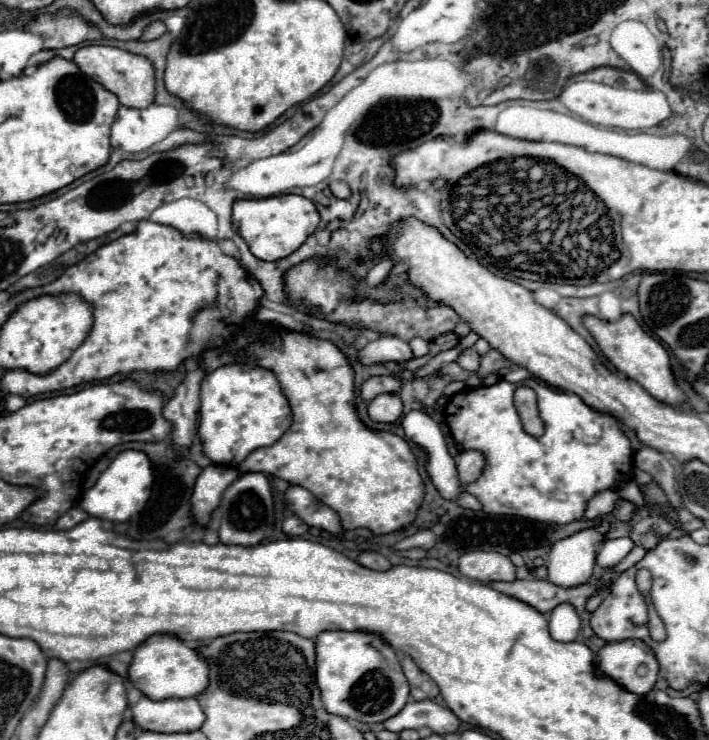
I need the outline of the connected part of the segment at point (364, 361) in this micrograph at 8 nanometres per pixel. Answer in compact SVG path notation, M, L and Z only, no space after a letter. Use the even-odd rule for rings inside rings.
M382 335L358 351L358 363L364 367L388 363L388 361L402 363L402 361L408 361L410 357L412 357L410 345L392 335Z

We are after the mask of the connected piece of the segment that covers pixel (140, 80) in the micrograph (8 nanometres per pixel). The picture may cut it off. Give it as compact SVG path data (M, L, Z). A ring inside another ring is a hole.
M90 45L76 51L74 63L80 67L82 73L92 77L94 81L100 81L106 89L112 89L112 93L116 93L122 105L134 109L146 109L154 103L154 67L146 57L118 47Z

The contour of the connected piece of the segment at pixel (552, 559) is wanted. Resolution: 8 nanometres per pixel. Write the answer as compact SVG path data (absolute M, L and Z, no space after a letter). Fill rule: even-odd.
M608 525L592 529L592 533L576 533L552 545L548 555L548 581L560 587L578 587L590 581L594 571L596 547L600 533Z

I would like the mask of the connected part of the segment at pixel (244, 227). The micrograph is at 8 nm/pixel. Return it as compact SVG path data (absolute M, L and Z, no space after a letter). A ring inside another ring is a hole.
M278 195L266 199L240 199L234 203L232 223L242 239L250 245L254 257L262 261L278 261L294 253L318 227L316 205L302 195Z

